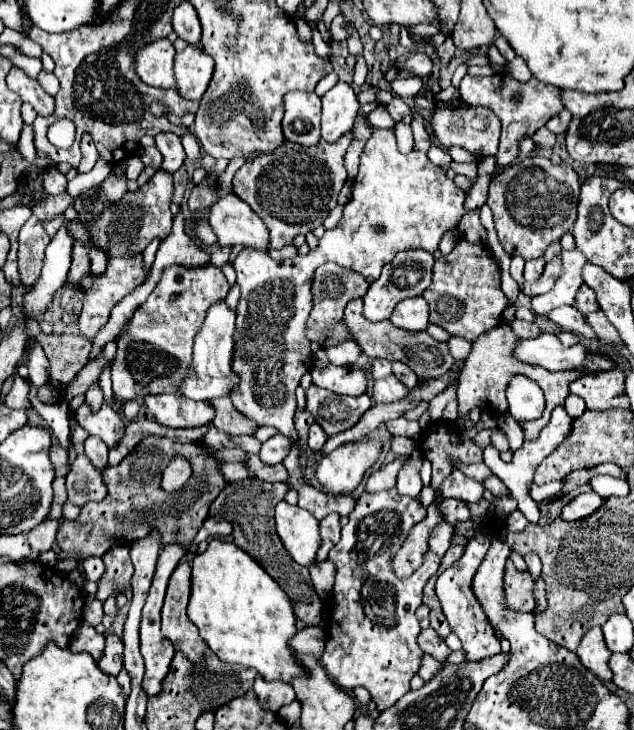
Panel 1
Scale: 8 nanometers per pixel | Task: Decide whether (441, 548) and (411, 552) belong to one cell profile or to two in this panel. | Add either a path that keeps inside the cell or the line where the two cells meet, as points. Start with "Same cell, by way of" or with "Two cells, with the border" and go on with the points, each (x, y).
Two cells, with the border (429, 549), (429, 534), (431, 533), (431, 530), (435, 529), (435, 526), (437, 526), (439, 522), (443, 521)

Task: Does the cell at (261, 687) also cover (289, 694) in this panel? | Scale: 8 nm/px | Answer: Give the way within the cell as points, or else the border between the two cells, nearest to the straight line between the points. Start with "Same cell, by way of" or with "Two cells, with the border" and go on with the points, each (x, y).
Same cell, by way of (289, 693)

